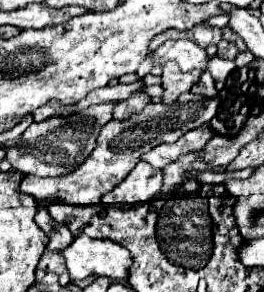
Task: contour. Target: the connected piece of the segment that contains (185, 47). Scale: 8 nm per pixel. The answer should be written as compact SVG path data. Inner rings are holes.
M179 39L179 41L165 41L153 55L155 65L163 65L165 61L175 61L181 71L191 71L191 69L205 69L207 67L207 51L199 45L195 45L189 39Z

